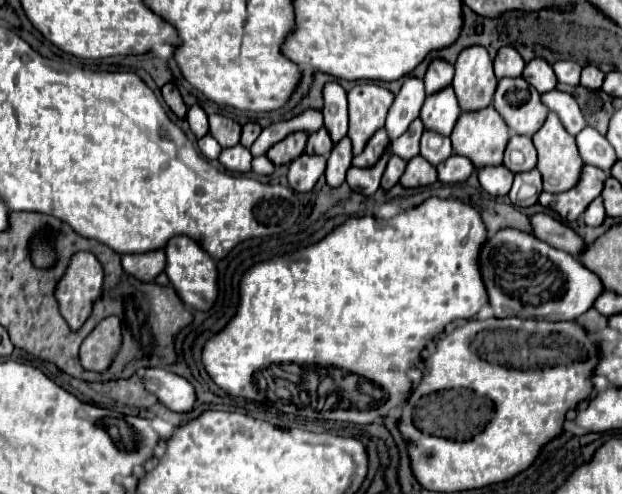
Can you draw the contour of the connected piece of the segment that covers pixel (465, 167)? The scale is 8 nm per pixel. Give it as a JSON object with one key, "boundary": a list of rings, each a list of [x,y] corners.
{"boundary":[[[455,153],[447,161],[437,165],[437,173],[439,173],[441,183],[463,183],[469,179],[473,169],[475,167],[467,157],[461,157]]]}

